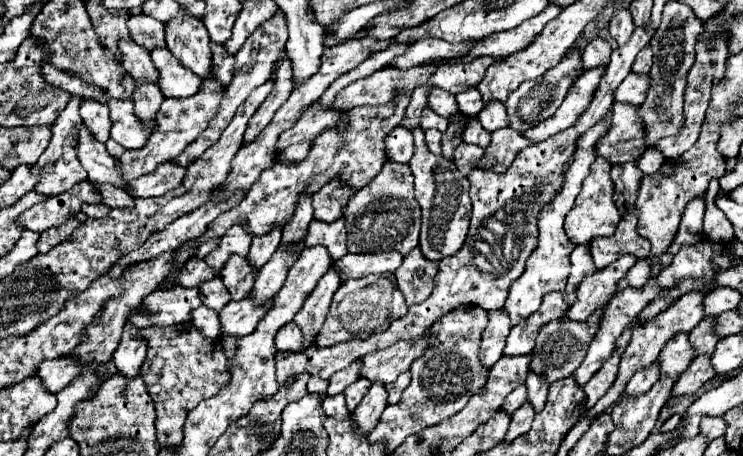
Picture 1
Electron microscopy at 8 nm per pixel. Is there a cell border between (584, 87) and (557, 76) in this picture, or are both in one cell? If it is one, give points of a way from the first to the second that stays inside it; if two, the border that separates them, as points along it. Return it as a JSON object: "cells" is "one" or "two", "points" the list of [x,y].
{"cells":"two","points":[[522,133],[529,128],[535,128],[541,120],[552,116],[563,103],[575,80],[581,74],[584,74],[585,70]]}

